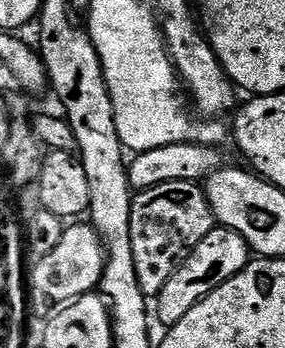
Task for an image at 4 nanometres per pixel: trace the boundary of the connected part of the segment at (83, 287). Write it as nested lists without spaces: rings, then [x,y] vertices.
[[[69,223],[58,246],[39,257],[33,268],[31,265],[30,275],[26,280],[26,296],[30,301],[31,315],[33,312],[36,316],[44,316],[43,318],[51,317],[57,310],[71,304],[80,296],[95,293],[104,273],[105,259],[104,241],[91,223]]]

